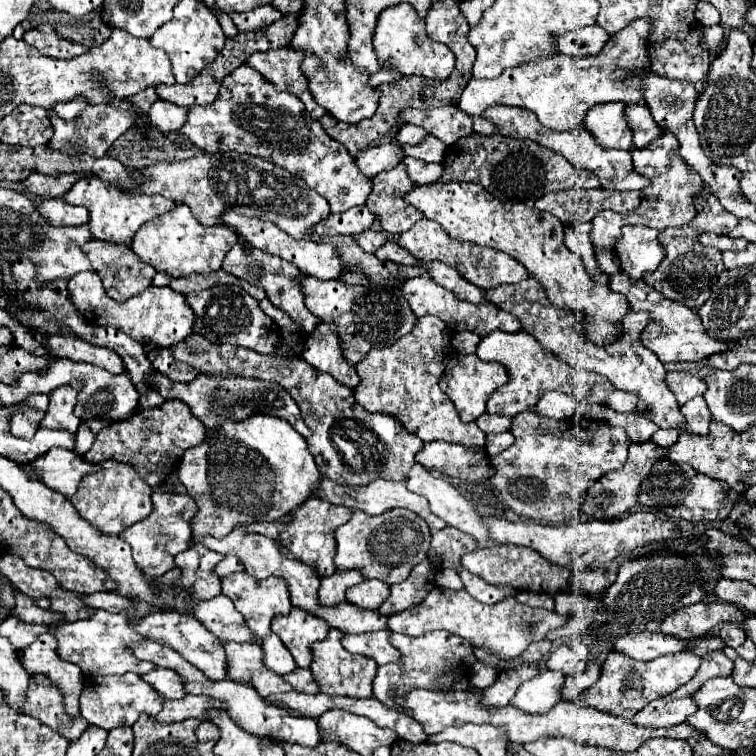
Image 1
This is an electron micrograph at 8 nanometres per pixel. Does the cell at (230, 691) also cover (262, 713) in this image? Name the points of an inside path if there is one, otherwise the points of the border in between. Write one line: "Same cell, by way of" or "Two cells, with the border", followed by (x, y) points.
Same cell, by way of (247, 703)

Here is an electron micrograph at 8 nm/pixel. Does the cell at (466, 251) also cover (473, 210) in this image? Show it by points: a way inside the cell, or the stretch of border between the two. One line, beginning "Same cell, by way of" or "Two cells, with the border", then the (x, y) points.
Two cells, with the border (432, 220), (442, 226), (450, 238), (474, 242), (474, 244), (494, 248), (494, 250), (500, 250), (500, 252), (505, 252), (506, 254)

